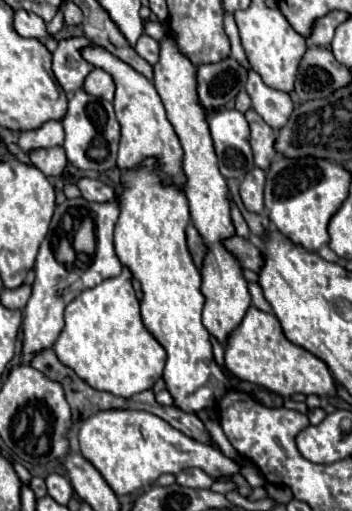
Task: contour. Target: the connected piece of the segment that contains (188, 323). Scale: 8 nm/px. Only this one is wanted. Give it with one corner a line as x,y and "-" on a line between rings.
146,159
136,171
124,171
122,183
126,189
120,195
120,219
114,231
116,255
142,285
142,323
168,355
162,377
166,391
174,399
174,407
184,413
198,413
220,401
232,385
216,365
210,333
202,325
202,307
206,301
200,291
202,275
186,247
186,225
190,223
188,201
174,185
160,185
154,159

